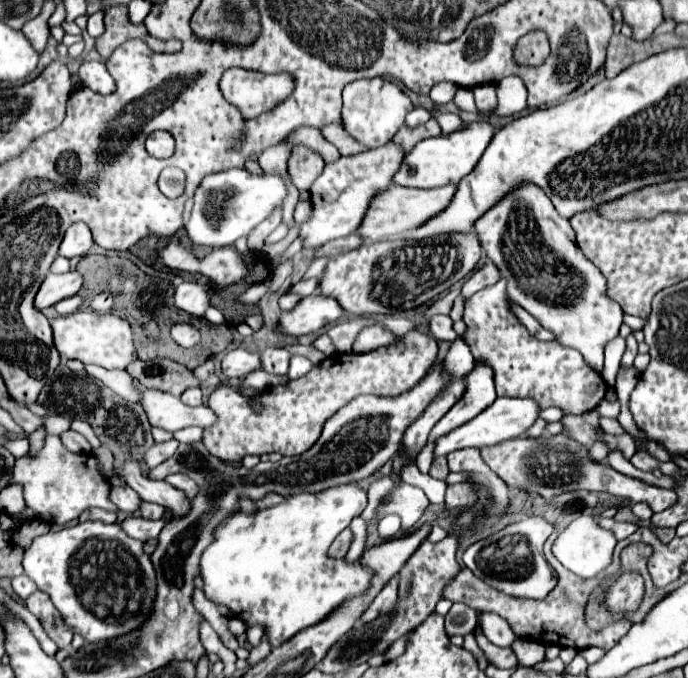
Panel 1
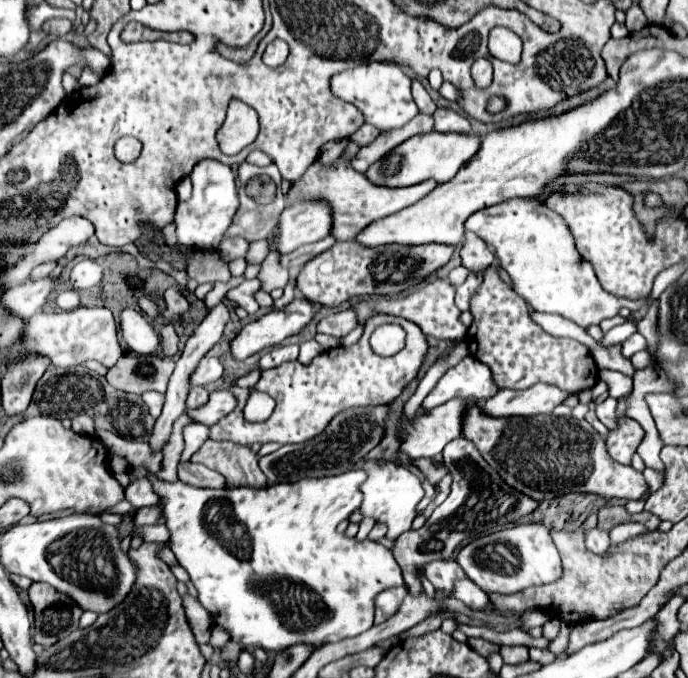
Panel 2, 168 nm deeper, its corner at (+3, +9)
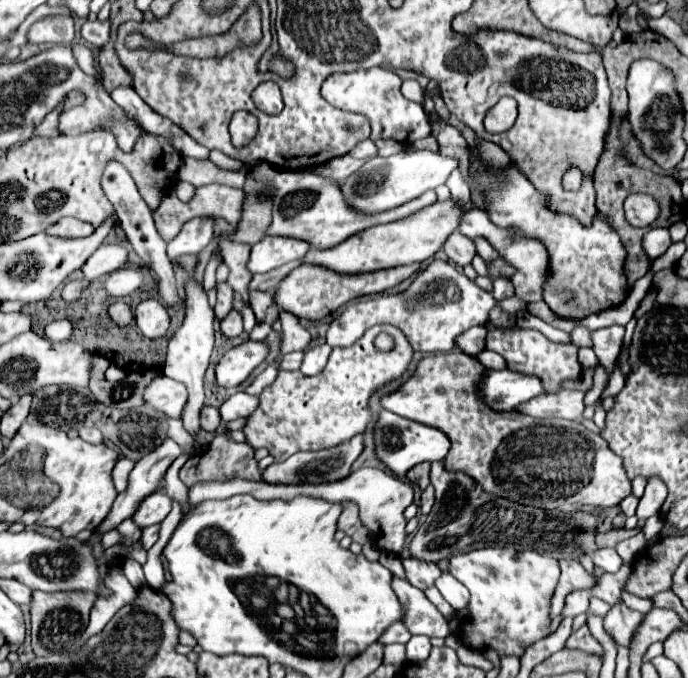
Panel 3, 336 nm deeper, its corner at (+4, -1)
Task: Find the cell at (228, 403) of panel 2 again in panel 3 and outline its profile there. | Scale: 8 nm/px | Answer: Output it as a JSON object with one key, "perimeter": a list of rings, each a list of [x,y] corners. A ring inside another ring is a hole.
{"perimeter":[[[236,392],[234,396],[230,396],[222,406],[220,406],[220,416],[222,422],[230,422],[242,416],[250,416],[256,408],[260,406],[260,398],[246,394],[246,392]]]}

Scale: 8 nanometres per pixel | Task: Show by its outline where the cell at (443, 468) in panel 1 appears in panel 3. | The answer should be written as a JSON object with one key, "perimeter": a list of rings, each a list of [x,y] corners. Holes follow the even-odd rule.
{"perimeter":[[[422,462],[422,464],[414,466],[414,468],[410,468],[408,474],[406,474],[406,478],[408,478],[410,482],[418,484],[418,486],[424,490],[424,488],[430,484],[428,474],[430,474],[430,464],[428,464],[428,462]]]}

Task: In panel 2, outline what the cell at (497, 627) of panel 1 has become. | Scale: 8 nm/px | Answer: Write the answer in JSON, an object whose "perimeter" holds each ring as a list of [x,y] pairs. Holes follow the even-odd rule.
{"perimeter":[[[459,580],[459,584],[455,584],[453,596],[467,604],[471,610],[485,610],[489,604],[489,596],[471,580]]]}

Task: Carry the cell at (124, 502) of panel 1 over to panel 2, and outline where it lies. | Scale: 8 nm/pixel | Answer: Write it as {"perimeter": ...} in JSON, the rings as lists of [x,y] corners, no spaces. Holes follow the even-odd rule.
{"perimeter":[[[147,478],[131,480],[131,484],[125,488],[125,500],[129,500],[135,510],[143,506],[153,506],[159,502],[155,492],[151,492],[151,482]]]}

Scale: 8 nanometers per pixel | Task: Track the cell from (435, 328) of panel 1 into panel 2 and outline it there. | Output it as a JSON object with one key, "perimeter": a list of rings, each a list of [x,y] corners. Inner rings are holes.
{"perimeter":[[[439,278],[435,282],[425,284],[425,288],[411,292],[407,296],[397,296],[397,298],[377,298],[377,300],[361,300],[357,302],[353,308],[357,310],[357,318],[359,324],[365,324],[365,320],[373,314],[373,312],[383,312],[383,314],[393,314],[393,316],[401,316],[407,318],[411,322],[415,322],[427,336],[435,336],[441,340],[459,340],[465,336],[467,328],[459,322],[459,308],[453,302],[455,296],[455,288],[445,280]]]}

